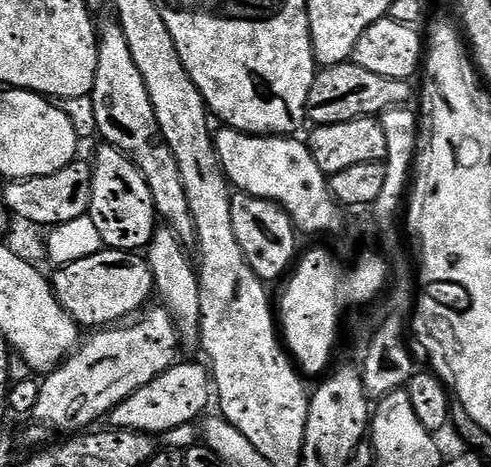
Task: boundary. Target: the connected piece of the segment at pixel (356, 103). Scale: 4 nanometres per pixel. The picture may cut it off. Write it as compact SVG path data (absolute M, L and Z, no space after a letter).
M354 60L339 62L333 66L325 66L317 69L314 84L310 84L308 93L308 116L307 121L313 127L329 126L330 124L342 124L350 120L359 118L376 118L388 110L393 110L395 106L408 106L412 98L411 81L394 76L378 76L374 72L369 72L362 68Z

